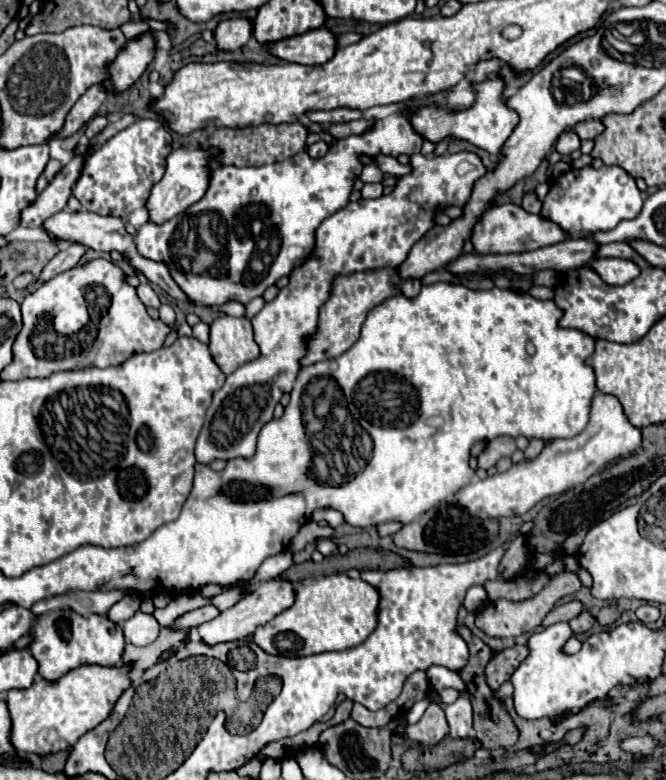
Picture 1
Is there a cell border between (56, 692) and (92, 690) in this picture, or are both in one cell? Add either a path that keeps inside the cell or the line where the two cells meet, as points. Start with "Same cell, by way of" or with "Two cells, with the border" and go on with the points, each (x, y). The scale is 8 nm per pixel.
Same cell, by way of (72, 683)

